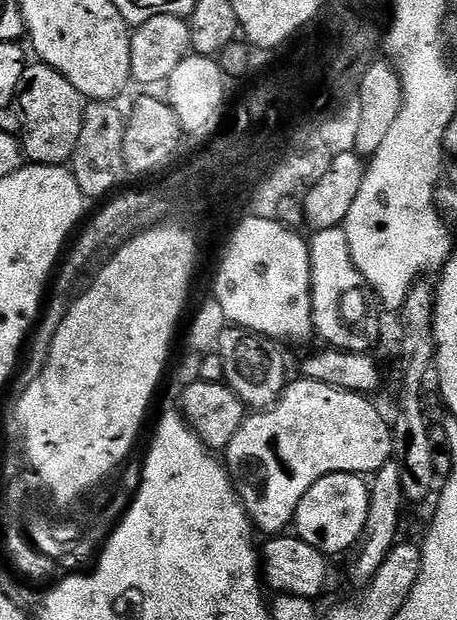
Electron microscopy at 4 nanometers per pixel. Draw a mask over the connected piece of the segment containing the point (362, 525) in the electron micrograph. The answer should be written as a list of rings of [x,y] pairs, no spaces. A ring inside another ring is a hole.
[[[329,474],[312,488],[300,500],[292,523],[297,537],[303,538],[312,548],[327,556],[353,551],[366,533],[368,508],[370,507],[370,488],[365,477],[357,474]]]

